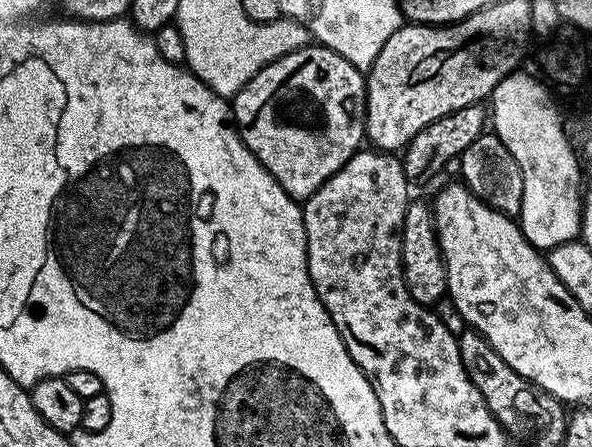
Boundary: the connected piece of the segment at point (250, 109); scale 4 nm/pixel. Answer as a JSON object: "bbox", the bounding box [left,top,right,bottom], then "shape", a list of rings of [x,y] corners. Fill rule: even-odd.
{"bbox":[226,42,364,206],"shape":[[[304,42],[292,48],[286,54],[282,54],[278,58],[274,58],[270,62],[266,62],[262,65],[261,68],[232,95],[232,99],[227,101],[226,115],[228,117],[229,127],[232,129],[232,134],[235,136],[236,141],[240,144],[241,150],[268,175],[270,182],[274,182],[276,189],[279,190],[291,204],[307,206],[314,202],[314,198],[318,198],[318,194],[322,194],[322,190],[326,190],[326,186],[330,186],[330,182],[334,182],[334,178],[338,178],[338,174],[342,174],[342,170],[346,170],[348,164],[357,159],[359,152],[356,151],[361,151],[362,117],[364,115],[364,81],[361,73],[357,72],[354,66],[350,66],[350,62],[346,62],[346,58],[342,58],[338,54],[334,54],[325,48],[319,48],[317,44]]]}

